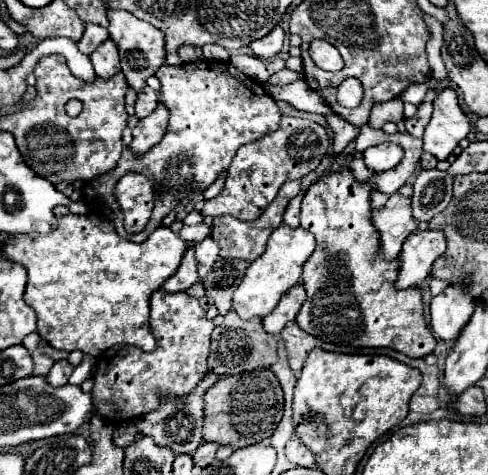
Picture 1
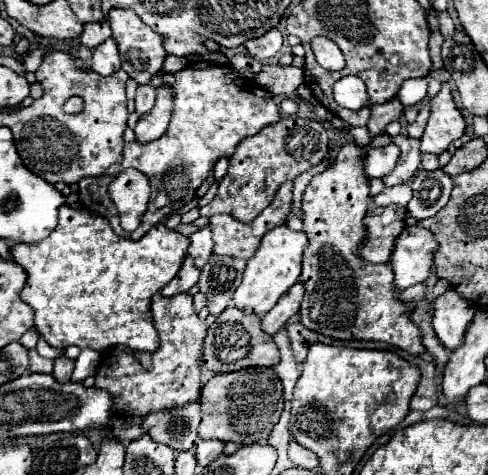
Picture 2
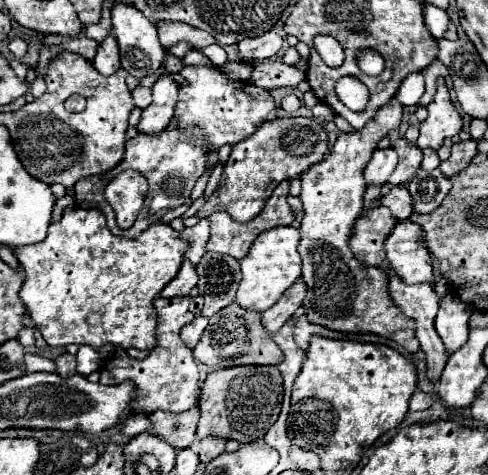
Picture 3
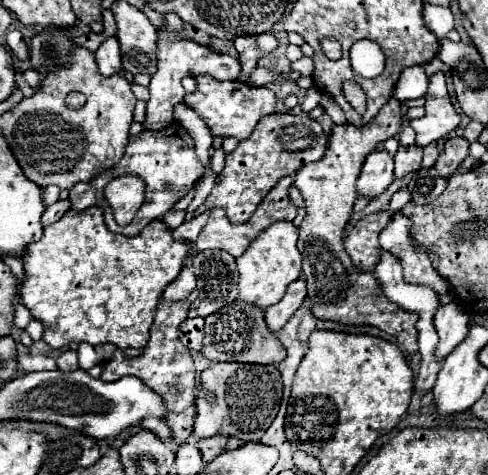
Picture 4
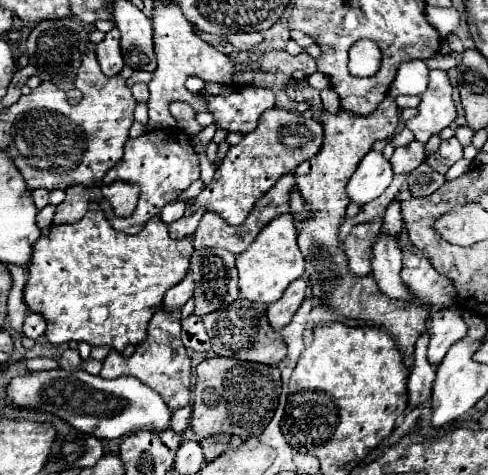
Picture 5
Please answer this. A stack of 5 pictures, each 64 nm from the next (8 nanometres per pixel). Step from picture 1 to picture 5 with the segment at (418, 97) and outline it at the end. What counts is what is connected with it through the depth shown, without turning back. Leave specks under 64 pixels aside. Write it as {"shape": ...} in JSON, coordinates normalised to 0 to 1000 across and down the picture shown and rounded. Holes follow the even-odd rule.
{"shape":[[[852,124],[826,131],[816,143],[811,173],[803,173],[799,202],[811,206],[820,198],[840,198],[840,202],[861,202],[867,198],[879,175],[879,145],[869,126]]]}

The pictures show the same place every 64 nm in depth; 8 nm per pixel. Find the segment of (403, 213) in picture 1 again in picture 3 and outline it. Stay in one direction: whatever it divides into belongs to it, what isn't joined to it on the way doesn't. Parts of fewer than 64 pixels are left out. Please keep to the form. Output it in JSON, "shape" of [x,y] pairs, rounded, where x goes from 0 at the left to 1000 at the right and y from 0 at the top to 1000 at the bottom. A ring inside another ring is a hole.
{"shape":[[[766,434],[746,442],[746,451],[730,463],[725,493],[721,493],[721,531],[725,539],[746,552],[775,560],[787,552],[787,505],[803,488],[807,472],[816,467],[811,455],[803,455],[799,438],[791,434]]]}

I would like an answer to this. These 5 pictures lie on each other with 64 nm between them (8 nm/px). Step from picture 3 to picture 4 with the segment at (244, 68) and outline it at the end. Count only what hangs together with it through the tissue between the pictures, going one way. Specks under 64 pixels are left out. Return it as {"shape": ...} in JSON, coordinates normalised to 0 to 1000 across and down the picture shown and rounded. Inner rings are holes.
{"shape":[[[361,29],[340,34],[340,55],[324,67],[324,152],[307,173],[307,211],[299,219],[299,248],[291,265],[299,274],[332,274],[357,257],[357,223],[377,211],[373,164],[389,156],[430,156],[451,168],[488,168],[492,131],[467,114],[439,114],[426,97],[410,97],[389,84],[365,84],[373,63],[373,42]]]}

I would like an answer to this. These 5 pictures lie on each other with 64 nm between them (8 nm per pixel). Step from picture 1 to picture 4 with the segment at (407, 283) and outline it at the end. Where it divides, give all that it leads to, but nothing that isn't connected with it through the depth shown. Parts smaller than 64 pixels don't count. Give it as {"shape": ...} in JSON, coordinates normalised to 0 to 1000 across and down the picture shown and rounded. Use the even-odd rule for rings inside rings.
{"shape":[[[822,446],[807,451],[795,480],[787,480],[777,497],[779,518],[816,543],[828,564],[828,589],[889,606],[906,640],[914,640],[926,632],[922,598],[885,564],[877,535],[840,501],[842,474],[842,465]]]}

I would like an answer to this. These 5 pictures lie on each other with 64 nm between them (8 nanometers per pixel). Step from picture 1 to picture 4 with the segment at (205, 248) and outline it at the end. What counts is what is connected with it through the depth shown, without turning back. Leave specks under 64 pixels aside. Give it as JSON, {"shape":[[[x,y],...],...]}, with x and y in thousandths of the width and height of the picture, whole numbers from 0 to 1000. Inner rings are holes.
{"shape":[[[414,446],[402,459],[393,459],[389,467],[377,467],[369,480],[352,484],[352,497],[361,505],[377,505],[381,501],[389,509],[389,526],[385,526],[389,539],[402,539],[402,518],[398,514],[402,514],[402,505],[406,505],[406,497],[410,497],[410,488],[414,488],[422,467],[426,467],[426,446]]]}

